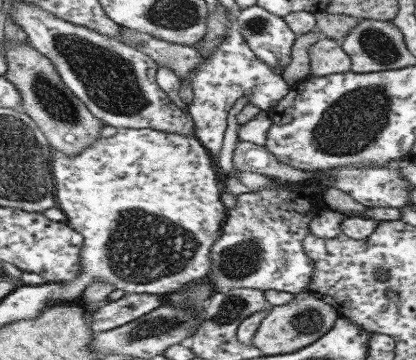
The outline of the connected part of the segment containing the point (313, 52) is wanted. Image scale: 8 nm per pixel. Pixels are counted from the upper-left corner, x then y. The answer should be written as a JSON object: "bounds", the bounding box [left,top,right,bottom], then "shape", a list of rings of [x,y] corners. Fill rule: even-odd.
{"bounds":[308,36,351,76],"shape":[[[323,36],[308,51],[311,58],[311,74],[328,76],[350,71],[351,58],[342,50],[340,41]]]}

